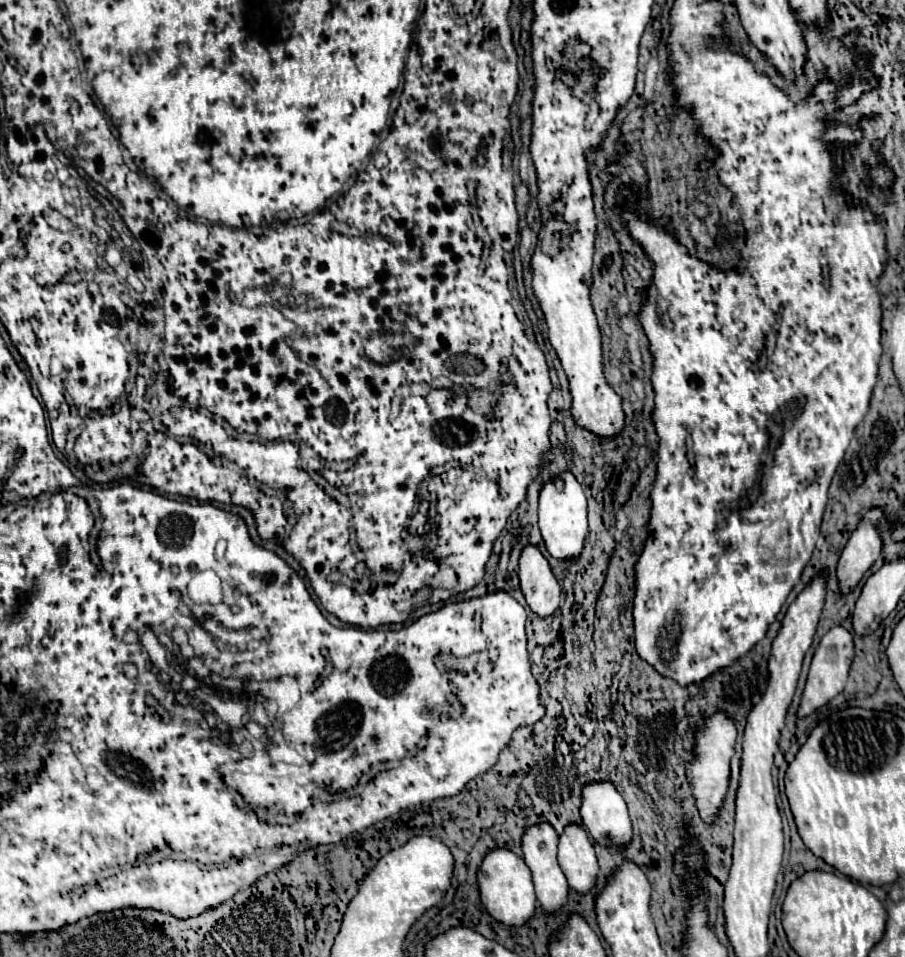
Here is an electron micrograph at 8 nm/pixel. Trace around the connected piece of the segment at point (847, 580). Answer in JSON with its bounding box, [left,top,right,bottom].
[837,507,885,595]

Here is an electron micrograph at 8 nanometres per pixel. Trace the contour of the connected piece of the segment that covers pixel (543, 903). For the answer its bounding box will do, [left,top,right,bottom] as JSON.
[523,825,569,915]

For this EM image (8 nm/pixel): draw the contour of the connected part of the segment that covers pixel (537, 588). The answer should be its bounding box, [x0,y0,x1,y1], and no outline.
[519,545,559,617]

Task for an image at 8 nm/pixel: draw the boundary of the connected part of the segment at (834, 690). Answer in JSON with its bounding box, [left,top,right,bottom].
[797,627,853,719]

